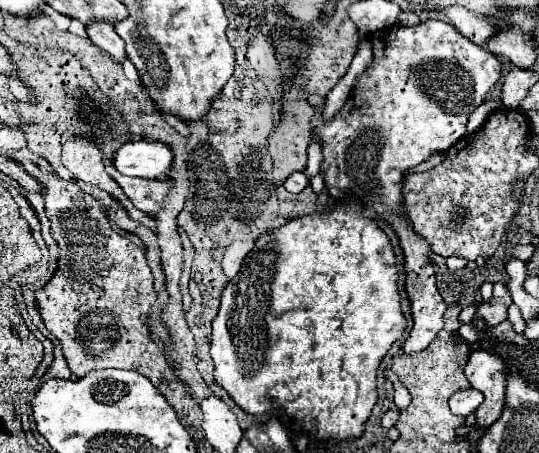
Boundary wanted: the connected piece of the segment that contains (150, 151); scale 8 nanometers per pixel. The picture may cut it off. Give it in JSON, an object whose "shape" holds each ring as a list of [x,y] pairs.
{"shape":[[[128,141],[114,153],[114,167],[128,177],[168,179],[172,151],[156,141]]]}

